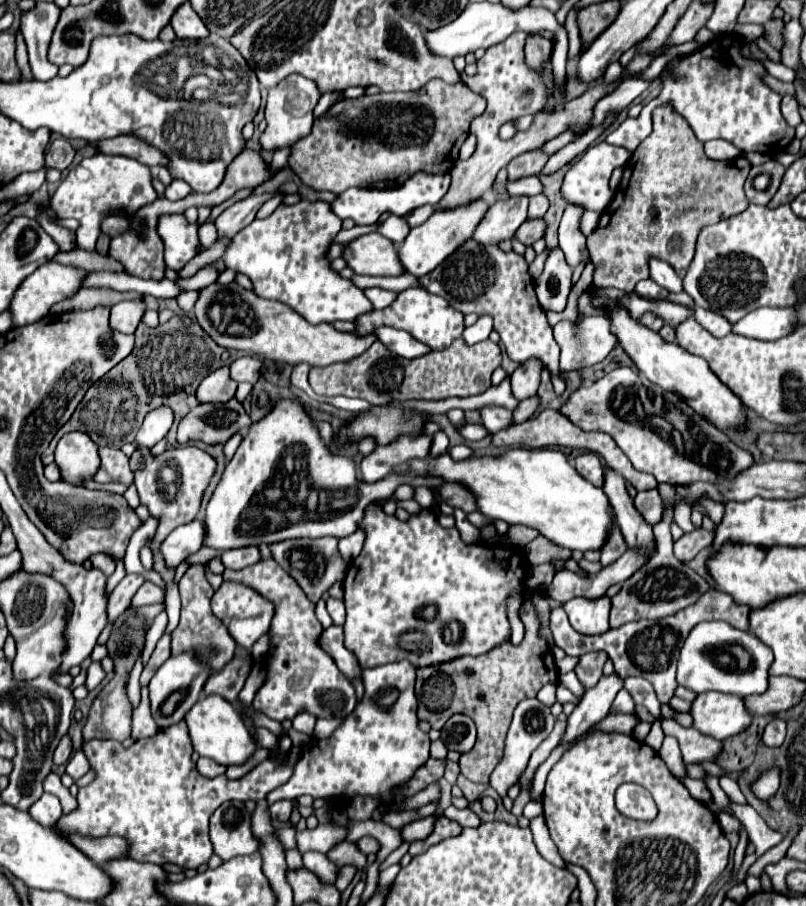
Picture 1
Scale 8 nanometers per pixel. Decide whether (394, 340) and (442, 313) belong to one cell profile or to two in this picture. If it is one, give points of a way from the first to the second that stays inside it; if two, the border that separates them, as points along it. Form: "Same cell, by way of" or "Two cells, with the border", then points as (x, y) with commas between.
Two cells, with the border (374, 333), (376, 328), (382, 326), (394, 327), (395, 329), (410, 333), (415, 339), (429, 346), (430, 350)

